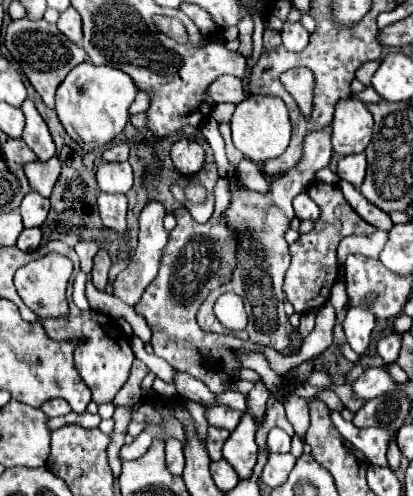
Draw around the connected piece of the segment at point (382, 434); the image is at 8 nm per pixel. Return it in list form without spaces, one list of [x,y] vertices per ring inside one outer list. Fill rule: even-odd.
[[[332,411],[330,415],[332,415],[334,425],[336,425],[338,431],[342,433],[342,437],[346,437],[358,451],[362,451],[372,465],[388,467],[386,449],[388,449],[388,443],[392,441],[392,433],[394,433],[394,431],[390,431],[390,429],[380,429],[380,427],[358,429],[358,427],[354,427],[350,421],[344,421],[338,411]]]

